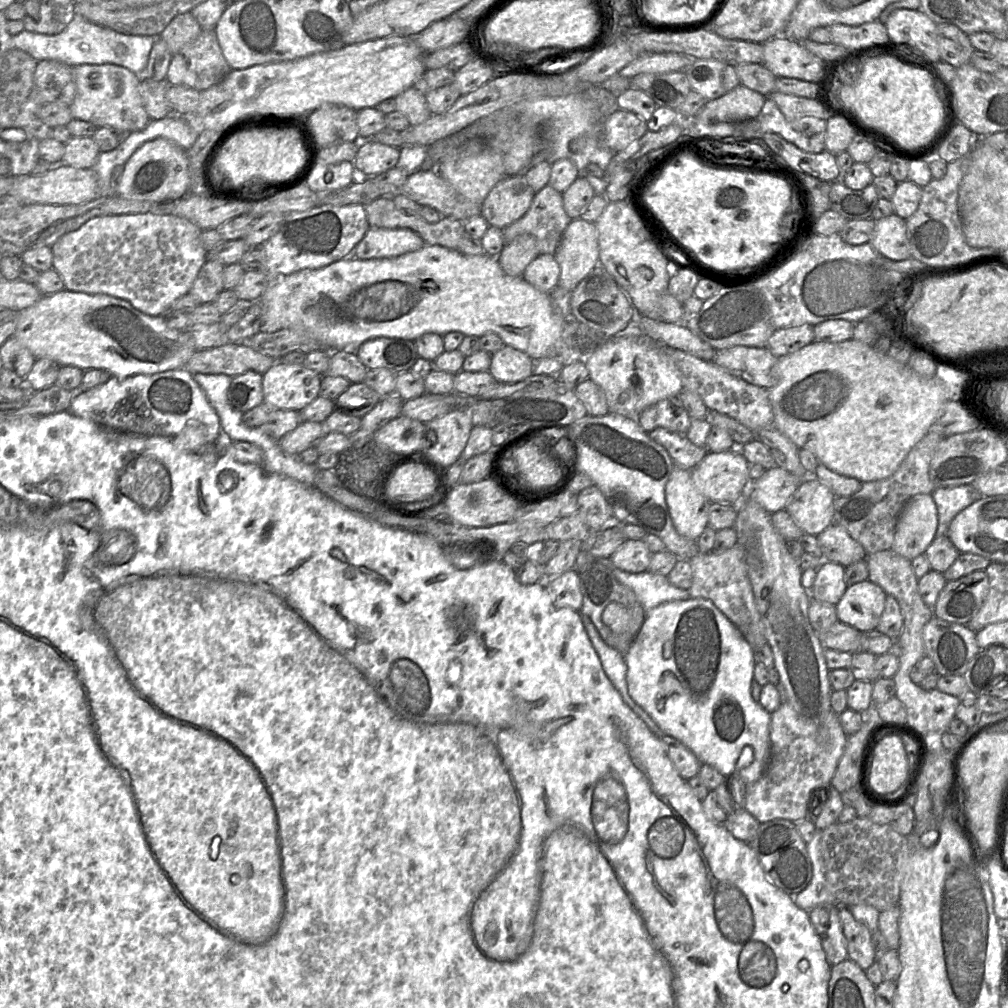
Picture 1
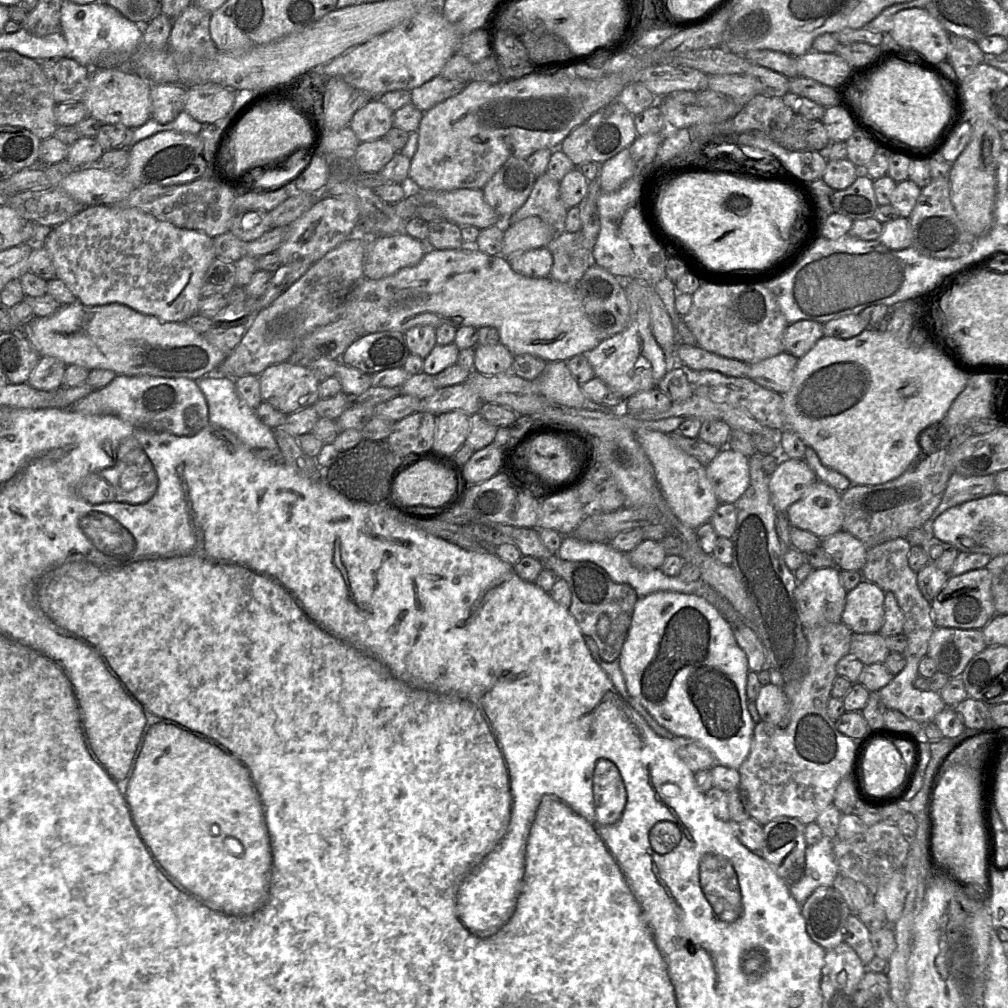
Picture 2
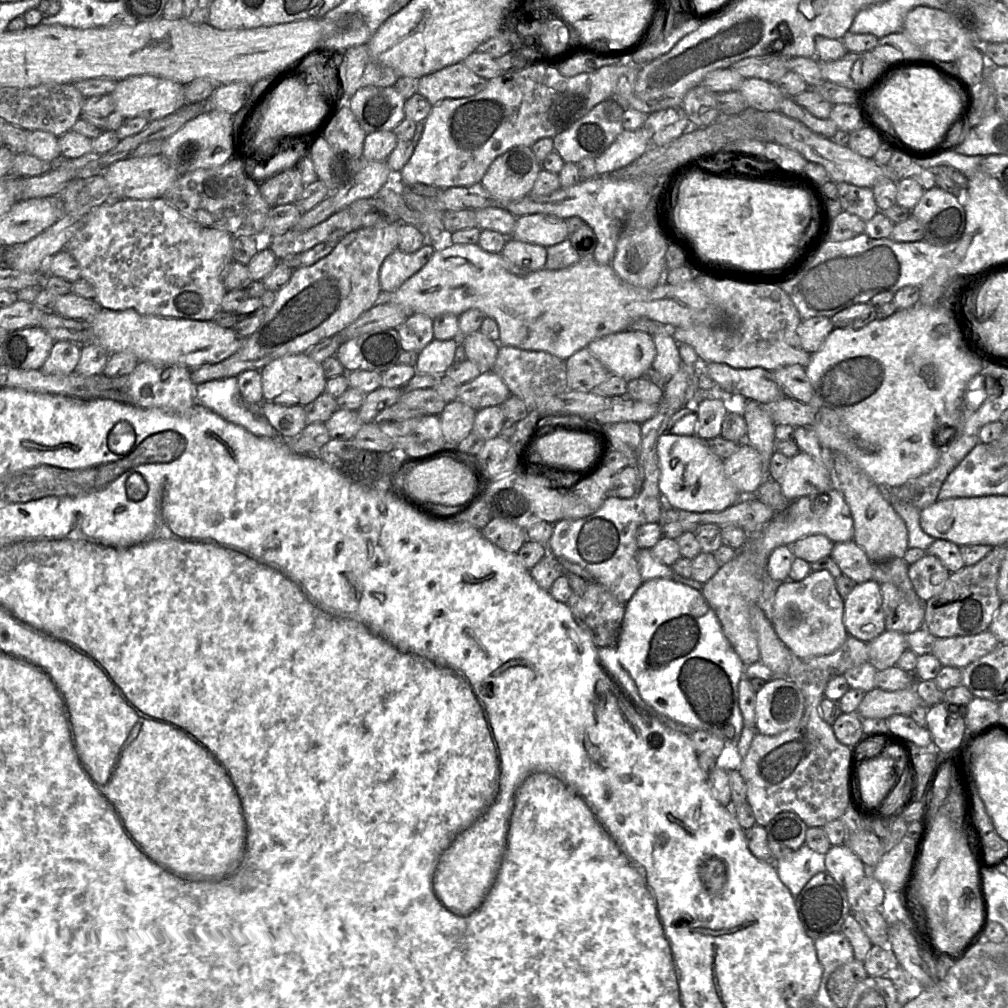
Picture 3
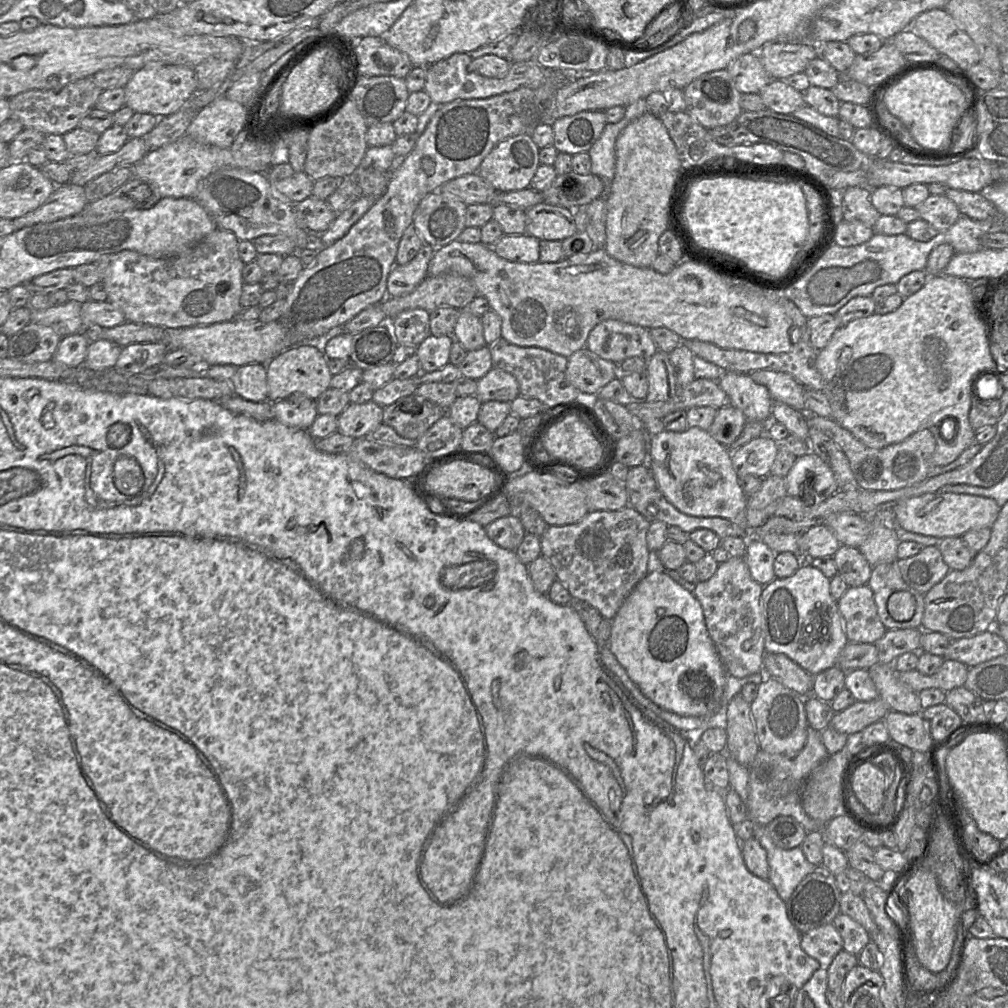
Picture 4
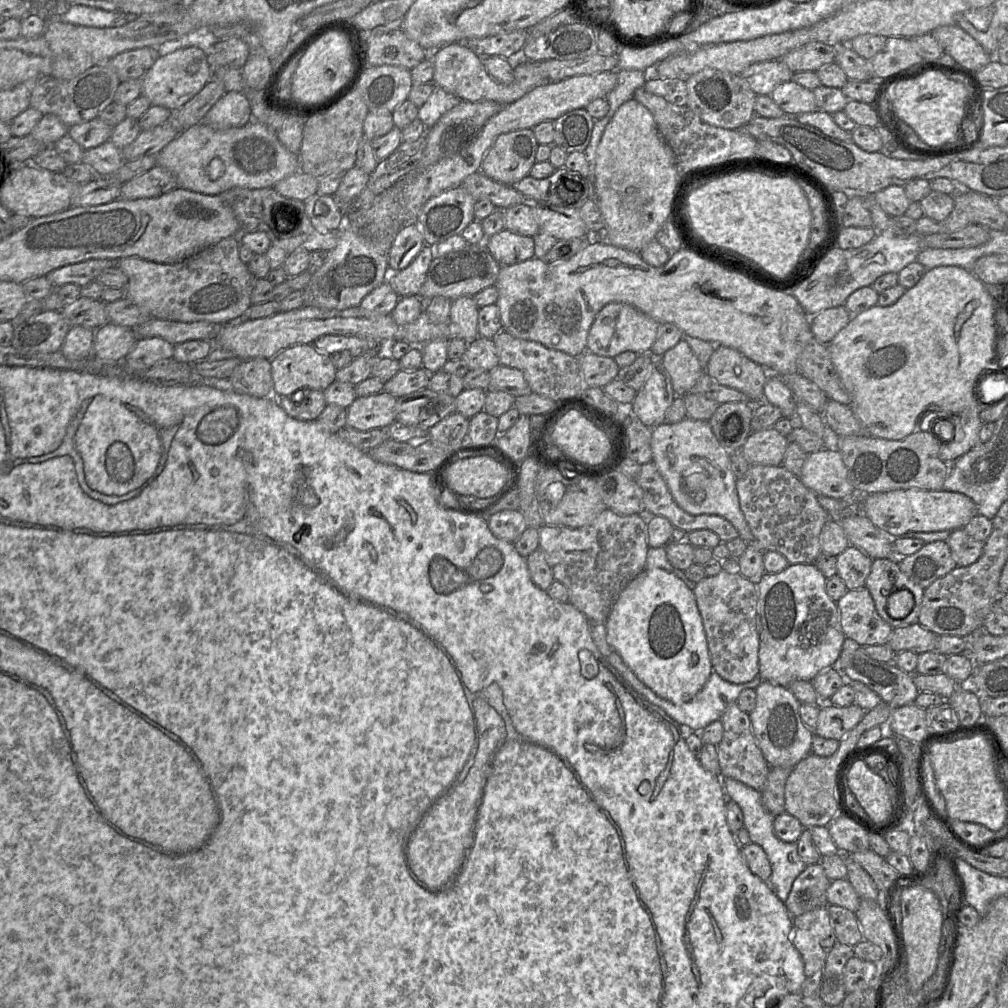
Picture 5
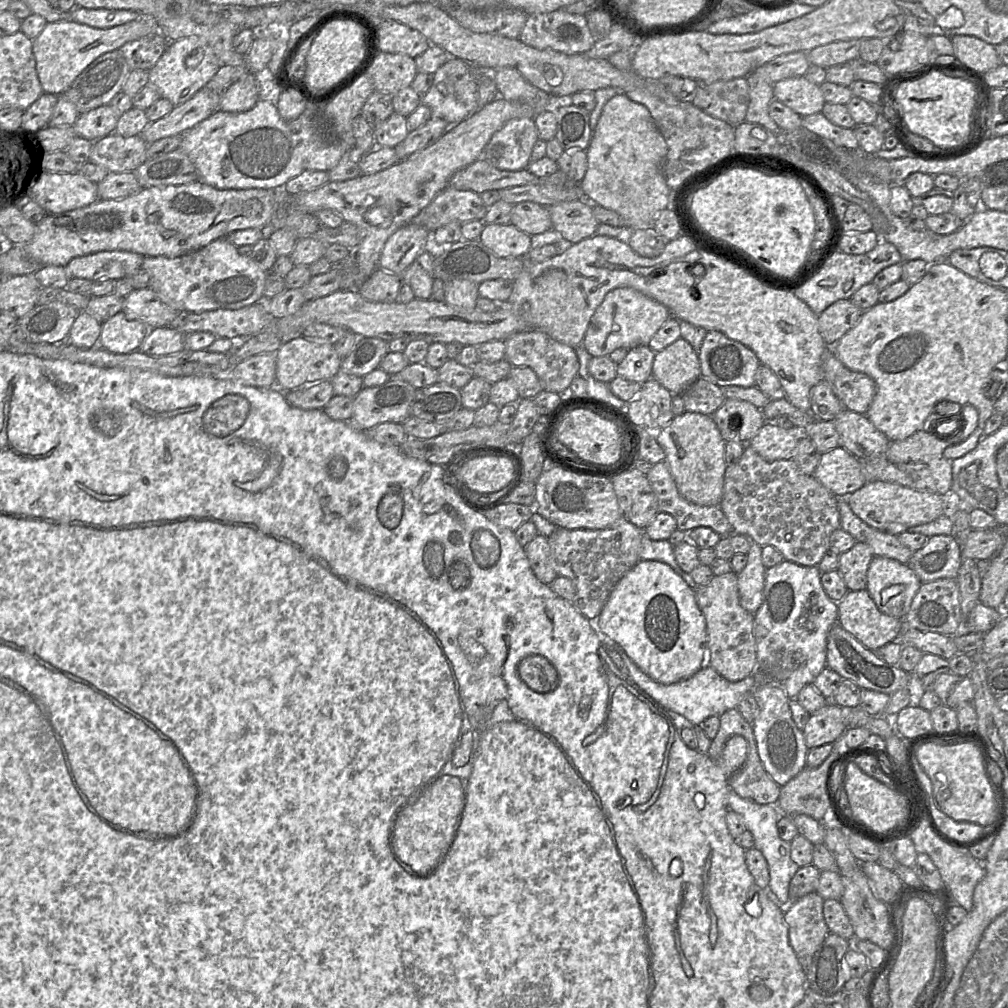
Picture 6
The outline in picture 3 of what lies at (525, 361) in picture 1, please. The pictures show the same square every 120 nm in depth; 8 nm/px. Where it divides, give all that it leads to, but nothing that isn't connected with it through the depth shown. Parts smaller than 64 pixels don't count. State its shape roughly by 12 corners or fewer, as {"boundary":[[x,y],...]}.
{"boundary":[[479,330],[462,336],[467,359],[492,370],[500,344]]}

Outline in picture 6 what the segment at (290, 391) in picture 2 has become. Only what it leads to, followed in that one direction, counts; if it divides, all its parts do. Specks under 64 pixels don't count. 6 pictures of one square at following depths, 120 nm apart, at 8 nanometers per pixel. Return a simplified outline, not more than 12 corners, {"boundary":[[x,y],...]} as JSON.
{"boundary":[[297,337],[276,351],[283,392],[332,380],[342,359],[334,345]]}

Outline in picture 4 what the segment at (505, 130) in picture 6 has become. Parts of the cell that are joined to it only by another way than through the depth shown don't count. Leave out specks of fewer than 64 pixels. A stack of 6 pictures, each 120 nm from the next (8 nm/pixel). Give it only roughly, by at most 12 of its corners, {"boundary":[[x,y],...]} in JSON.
{"boundary":[[531,133],[506,138],[478,173],[499,192],[529,188],[540,166]]}

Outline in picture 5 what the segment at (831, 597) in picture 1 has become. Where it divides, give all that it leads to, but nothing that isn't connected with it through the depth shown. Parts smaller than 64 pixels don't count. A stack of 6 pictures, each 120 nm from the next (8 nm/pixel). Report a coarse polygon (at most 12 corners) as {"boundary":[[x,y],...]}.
{"boundary":[[790,564],[757,582],[759,677],[788,687],[838,667],[827,578]]}

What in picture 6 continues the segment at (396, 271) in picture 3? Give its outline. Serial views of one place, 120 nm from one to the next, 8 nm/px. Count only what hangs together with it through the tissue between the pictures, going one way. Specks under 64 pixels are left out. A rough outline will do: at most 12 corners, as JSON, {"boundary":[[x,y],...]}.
{"boundary":[[424,250],[401,275],[419,299],[432,298],[433,257]]}

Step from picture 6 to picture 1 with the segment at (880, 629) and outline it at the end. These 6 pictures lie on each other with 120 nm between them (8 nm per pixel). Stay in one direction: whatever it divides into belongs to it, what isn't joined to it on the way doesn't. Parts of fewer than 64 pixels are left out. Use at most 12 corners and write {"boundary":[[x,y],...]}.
{"boundary":[[868,579],[848,586],[836,604],[839,622],[876,630],[886,592]]}

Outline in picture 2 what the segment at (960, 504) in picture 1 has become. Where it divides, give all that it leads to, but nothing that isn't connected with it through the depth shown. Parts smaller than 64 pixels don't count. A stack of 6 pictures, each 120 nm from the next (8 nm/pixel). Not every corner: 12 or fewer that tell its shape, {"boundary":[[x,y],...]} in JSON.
{"boundary":[[952,473],[931,521],[969,500],[998,492],[995,474]]}

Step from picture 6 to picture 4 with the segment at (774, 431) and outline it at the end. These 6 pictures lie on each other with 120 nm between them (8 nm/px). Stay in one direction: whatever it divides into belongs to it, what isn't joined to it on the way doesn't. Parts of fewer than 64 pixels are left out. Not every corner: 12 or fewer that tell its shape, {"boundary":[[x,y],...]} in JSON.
{"boundary":[[767,434],[731,453],[737,476],[764,478],[779,451]]}

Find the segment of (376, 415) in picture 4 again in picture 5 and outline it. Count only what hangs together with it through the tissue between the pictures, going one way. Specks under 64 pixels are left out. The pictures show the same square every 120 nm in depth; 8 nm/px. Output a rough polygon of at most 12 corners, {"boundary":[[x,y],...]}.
{"boundary":[[381,391],[357,397],[347,426],[386,428],[396,420],[398,398]]}

